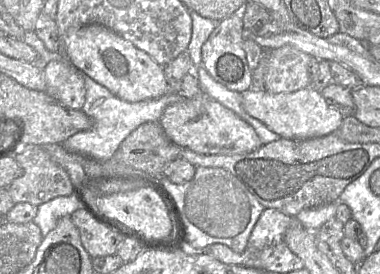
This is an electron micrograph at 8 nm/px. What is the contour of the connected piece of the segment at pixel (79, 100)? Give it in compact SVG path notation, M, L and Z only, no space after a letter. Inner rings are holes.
M68 58L48 62L44 74L48 94L68 108L82 110L86 98L84 79Z

